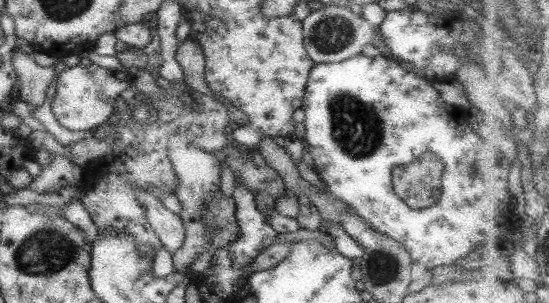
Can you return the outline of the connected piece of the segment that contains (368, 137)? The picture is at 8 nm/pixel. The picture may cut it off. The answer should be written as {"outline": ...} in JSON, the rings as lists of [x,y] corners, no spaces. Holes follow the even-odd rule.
{"outline":[[[361,53],[342,60],[341,62],[319,63],[311,67],[309,76],[307,78],[305,93],[302,98],[300,109],[304,112],[304,120],[302,121],[305,127],[304,140],[306,142],[306,150],[313,160],[312,168],[317,173],[317,176],[326,185],[328,192],[334,196],[339,202],[342,202],[352,212],[357,215],[365,224],[368,224],[372,230],[377,233],[386,235],[395,242],[398,242],[405,252],[410,256],[412,262],[423,264],[426,269],[431,269],[434,266],[447,266],[454,263],[456,260],[468,256],[471,252],[479,250],[483,246],[509,246],[513,245],[513,240],[519,239],[524,234],[524,227],[527,220],[519,213],[518,208],[520,202],[515,202],[515,210],[511,210],[511,196],[507,190],[507,178],[511,172],[511,162],[503,156],[501,148],[497,142],[484,142],[481,139],[478,131],[473,130],[474,123],[470,118],[467,109],[456,108],[454,105],[446,103],[439,95],[439,92],[433,88],[432,83],[425,80],[425,78],[417,77],[414,73],[407,72],[406,69],[399,67],[397,63],[390,58],[377,55],[376,57],[367,57]],[[423,152],[433,152],[441,158],[443,162],[443,196],[435,206],[428,207],[427,210],[413,210],[409,208],[392,189],[391,169],[397,165],[404,165],[410,163]]]}

